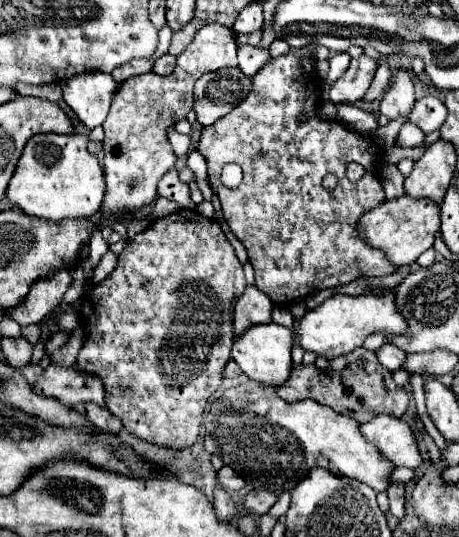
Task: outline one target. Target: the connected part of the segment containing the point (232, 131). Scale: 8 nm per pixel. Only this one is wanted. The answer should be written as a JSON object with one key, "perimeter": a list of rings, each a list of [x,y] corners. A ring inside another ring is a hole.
{"perimeter":[[[307,46],[299,50],[289,50],[287,56],[267,62],[253,76],[255,82],[251,94],[239,106],[235,106],[231,114],[225,114],[223,118],[219,118],[219,122],[205,126],[197,144],[199,154],[207,160],[209,182],[213,192],[219,196],[225,222],[229,224],[237,240],[247,248],[249,262],[255,270],[255,286],[259,286],[259,290],[265,292],[273,300],[273,304],[281,306],[299,302],[309,294],[315,294],[317,290],[353,282],[361,274],[387,276],[391,272],[397,272],[397,266],[393,268],[381,250],[367,246],[355,230],[359,218],[385,200],[381,182],[371,172],[371,166],[375,160],[381,158],[381,152],[371,138],[353,132],[337,120],[319,118],[319,80],[315,76],[315,70],[311,68],[315,68],[315,62],[311,60],[311,52],[307,50]],[[303,114],[307,116],[305,122],[299,120],[299,116]],[[227,162],[237,162],[243,168],[243,182],[235,190],[229,190],[219,182],[221,168]],[[349,162],[359,162],[367,170],[365,176],[355,184],[349,182],[345,176]],[[329,172],[335,174],[339,180],[333,190],[327,190],[323,186],[323,178]]]}

